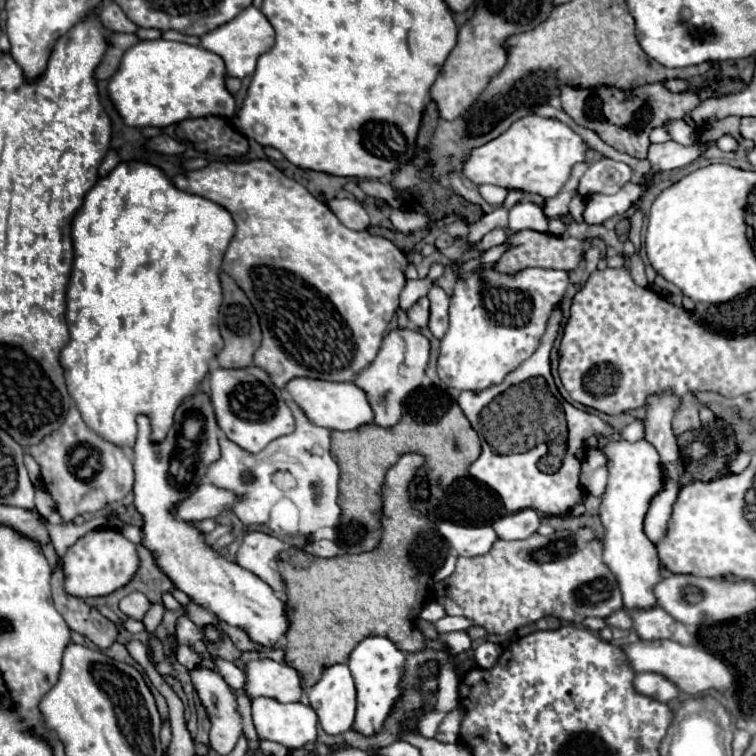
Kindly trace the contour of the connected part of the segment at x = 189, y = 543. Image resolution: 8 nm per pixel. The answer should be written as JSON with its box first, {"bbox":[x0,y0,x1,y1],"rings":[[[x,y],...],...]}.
{"bbox":[133,392,289,646],"rings":[[[199,392],[195,396],[195,402],[189,400],[177,410],[175,426],[171,428],[169,436],[161,444],[153,444],[149,440],[151,428],[149,428],[147,416],[137,418],[139,434],[137,434],[137,442],[133,448],[133,468],[135,468],[133,492],[135,492],[135,508],[141,512],[143,520],[145,520],[143,546],[155,554],[159,568],[193,602],[197,602],[199,606],[213,612],[219,620],[223,620],[231,626],[245,628],[253,642],[263,644],[263,646],[273,646],[279,640],[279,636],[283,636],[287,632],[287,626],[289,626],[289,620],[285,616],[285,602],[279,600],[273,594],[273,590],[261,578],[257,578],[253,572],[215,554],[211,550],[211,546],[205,544],[205,536],[197,530],[197,526],[193,526],[185,520],[177,520],[173,516],[171,508],[173,508],[173,504],[183,500],[183,496],[177,488],[173,488],[169,484],[169,462],[177,454],[177,438],[181,436],[181,422],[187,412],[197,412],[205,418],[203,442],[199,444],[199,460],[201,460],[201,466],[207,468],[219,456],[219,442],[217,440],[221,436],[221,430],[215,422],[211,400],[205,392]]]}

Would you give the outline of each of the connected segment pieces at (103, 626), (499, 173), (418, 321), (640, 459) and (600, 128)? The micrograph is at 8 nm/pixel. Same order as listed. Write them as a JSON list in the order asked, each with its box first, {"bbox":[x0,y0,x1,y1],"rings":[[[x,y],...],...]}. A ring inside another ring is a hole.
[{"bbox":[51,560,119,648],"rings":[[[57,560],[57,566],[51,574],[51,594],[57,612],[63,616],[69,628],[89,638],[99,648],[109,648],[119,638],[119,626],[105,618],[97,608],[85,604],[81,598],[69,596],[63,590],[63,570],[61,560]]]},{"bbox":[463,114,589,198],"rings":[[[531,114],[517,120],[497,140],[473,150],[465,162],[463,174],[475,184],[495,184],[507,190],[523,190],[551,198],[567,182],[573,164],[585,160],[585,152],[589,152],[589,148],[569,126]]]},{"bbox":[407,298,429,328],"rings":[[[419,298],[409,310],[407,310],[407,318],[413,326],[417,328],[427,328],[427,320],[429,320],[429,300],[427,298]]]},{"bbox":[599,442,663,608],"rings":[[[607,442],[601,446],[601,452],[607,456],[607,490],[601,498],[599,518],[605,528],[603,536],[603,562],[615,574],[623,604],[627,608],[651,608],[657,602],[653,600],[653,584],[661,580],[659,558],[653,542],[643,532],[643,518],[649,510],[651,500],[663,490],[663,464],[659,452],[647,442]]]},{"bbox":[561,84,701,158],"rings":[[[645,84],[641,88],[635,90],[617,90],[617,88],[563,88],[561,90],[561,106],[563,110],[575,120],[575,124],[589,128],[593,132],[597,132],[597,136],[613,146],[619,152],[625,152],[633,158],[645,158],[647,156],[647,148],[649,148],[649,132],[657,126],[661,126],[667,120],[675,120],[675,118],[683,118],[685,114],[689,114],[693,108],[697,108],[701,104],[699,96],[695,90],[689,90],[685,94],[671,94],[663,84]]]}]

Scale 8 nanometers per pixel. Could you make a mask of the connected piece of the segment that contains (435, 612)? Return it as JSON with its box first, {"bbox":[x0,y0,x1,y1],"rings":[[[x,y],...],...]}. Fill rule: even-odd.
{"bbox":[419,602,445,622],"rings":[[[429,602],[429,604],[425,604],[423,610],[419,612],[419,618],[427,620],[427,622],[437,622],[437,620],[443,618],[443,616],[445,616],[445,610],[443,610],[441,604],[437,604],[437,602]]]}

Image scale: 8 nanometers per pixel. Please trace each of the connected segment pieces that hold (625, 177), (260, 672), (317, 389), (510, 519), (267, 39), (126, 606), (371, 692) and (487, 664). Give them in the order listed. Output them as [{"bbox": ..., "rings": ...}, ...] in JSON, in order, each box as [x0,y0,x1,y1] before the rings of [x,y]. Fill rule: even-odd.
[{"bbox":[579,158,631,194],"rings":[[[601,158],[597,162],[591,162],[587,172],[579,180],[579,194],[613,194],[623,184],[627,184],[631,178],[631,168],[623,162],[615,162],[609,158]]]},{"bbox":[243,658,301,702],"rings":[[[269,658],[249,660],[245,664],[243,692],[247,698],[275,698],[279,702],[299,702],[301,678],[285,662],[273,662]]]},{"bbox":[285,378,373,430],"rings":[[[293,378],[285,384],[285,392],[295,400],[295,404],[303,410],[303,414],[315,426],[331,428],[331,430],[355,430],[361,424],[373,422],[373,410],[365,400],[365,392],[357,388],[353,382],[327,382],[313,378]]]},{"bbox":[491,510,539,540],"rings":[[[521,510],[509,516],[503,516],[491,524],[495,534],[501,540],[521,540],[537,532],[539,528],[539,516],[535,510]]]},{"bbox":[201,6,273,78],"rings":[[[249,6],[249,8],[245,8],[245,12],[235,16],[231,22],[203,34],[201,46],[223,58],[227,76],[245,78],[245,76],[251,76],[255,72],[257,56],[261,56],[263,52],[267,52],[273,46],[273,26],[265,20],[265,16],[261,14],[259,8]]]},{"bbox":[119,592,151,620],"rings":[[[131,592],[131,594],[127,594],[127,596],[121,600],[119,608],[121,608],[121,612],[127,614],[129,618],[143,620],[145,612],[151,608],[151,602],[147,600],[145,594],[141,594],[141,592]]]},{"bbox":[347,636,405,736],"rings":[[[369,636],[363,638],[355,650],[349,654],[347,666],[353,674],[357,688],[357,716],[353,728],[365,736],[379,732],[385,718],[391,712],[391,706],[399,698],[399,682],[401,682],[401,666],[405,664],[405,652],[401,652],[389,638]]]},{"bbox":[475,642,501,668],"rings":[[[483,642],[483,644],[479,644],[479,648],[475,650],[475,662],[477,662],[477,666],[481,666],[481,668],[491,668],[491,666],[497,662],[499,654],[501,654],[501,646],[499,646],[499,644]]]}]

